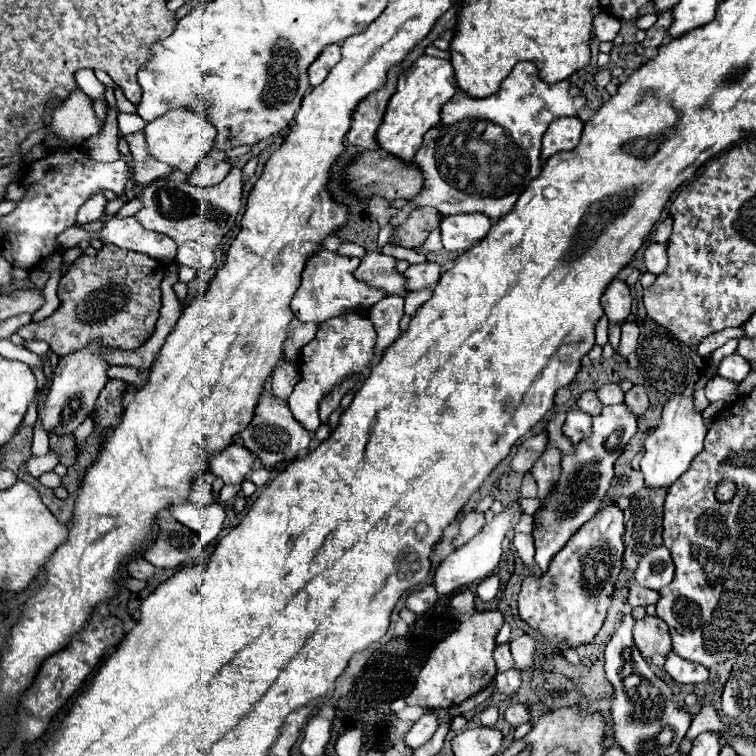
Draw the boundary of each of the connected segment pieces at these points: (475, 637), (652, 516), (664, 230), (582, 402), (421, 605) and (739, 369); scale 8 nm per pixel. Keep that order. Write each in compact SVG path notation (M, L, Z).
M468 590L458 592L452 598L450 608L452 612L458 612L460 620L454 632L446 636L442 642L438 642L438 646L434 646L426 664L420 668L414 690L406 696L408 706L452 708L456 704L462 704L466 698L474 696L482 688L486 688L496 676L494 648L496 648L496 636L504 624L504 616L500 614L500 610L476 612L474 594Z
M642 486L630 500L624 534L624 560L628 566L628 580L622 588L624 596L628 596L628 582L634 582L632 572L638 566L640 556L662 544L662 508L666 492L666 488Z
M668 216L666 220L662 220L662 222L658 224L656 234L654 234L654 240L656 240L656 242L666 244L666 242L668 242L668 238L670 238L670 232L672 232L672 218Z
M588 390L588 392L582 392L576 406L582 410L582 412L588 412L590 416L596 416L598 412L602 412L604 404L600 402L600 398L596 396L594 390Z
M428 584L422 590L416 590L406 598L406 608L412 610L414 614L424 614L428 608L434 606L436 600L438 600L438 594L436 594L434 586Z
M738 354L726 356L720 362L720 370L718 370L720 376L726 376L728 380L734 380L734 382L742 382L748 376L748 372L750 372L750 364Z

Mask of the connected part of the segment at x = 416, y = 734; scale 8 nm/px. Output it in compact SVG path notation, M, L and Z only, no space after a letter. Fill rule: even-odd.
M430 710L420 720L414 722L412 730L406 734L406 744L412 748L418 748L418 746L426 744L434 736L436 730L438 730L438 716L434 710Z

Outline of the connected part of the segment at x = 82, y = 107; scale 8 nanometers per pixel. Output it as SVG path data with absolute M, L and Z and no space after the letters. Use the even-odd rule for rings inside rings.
M72 92L70 98L66 98L54 112L52 112L52 130L56 136L60 136L62 148L76 148L82 140L102 132L102 126L96 120L96 114L92 110L92 100L82 92Z

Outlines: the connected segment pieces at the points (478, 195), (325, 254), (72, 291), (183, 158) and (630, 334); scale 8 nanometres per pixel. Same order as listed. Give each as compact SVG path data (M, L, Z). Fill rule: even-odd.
M518 62L512 68L512 72L504 78L498 90L500 92L488 98L472 98L458 90L452 96L452 100L448 100L442 106L438 126L430 128L424 134L422 148L416 152L412 160L412 164L422 172L422 178L424 178L422 192L418 192L416 198L410 198L408 204L402 210L398 210L390 219L389 224L380 230L377 240L379 248L389 243L392 229L403 224L411 210L420 206L432 206L444 216L460 214L460 212L480 212L492 220L506 216L514 208L524 188L540 174L540 168L542 168L540 146L542 146L542 136L548 124L560 116L574 116L574 112L578 112L586 104L586 94L576 84L570 86L568 80L558 82L558 84L544 84L536 76L536 66L532 62ZM440 166L446 168L446 174L440 172Z
M328 250L314 252L302 270L302 284L290 302L294 316L300 322L324 322L324 320L344 314L346 310L354 310L356 306L370 308L376 302L380 302L386 296L386 292L370 288L368 284L354 278L352 272L354 268L358 268L358 264L360 264L358 258L340 256Z
M104 244L96 256L82 254L74 260L68 272L60 278L58 310L40 320L30 322L18 330L24 340L44 340L58 356L86 348L88 340L102 340L106 348L136 350L156 328L160 316L160 282L164 278L164 264L144 254L126 252L114 244Z
M178 108L178 110L170 110L164 116L148 122L144 128L144 136L146 136L148 152L150 156L154 156L154 160L164 162L184 174L192 174L198 162L212 150L216 130L204 116L190 112L186 108Z
M624 322L622 324L622 338L616 348L616 354L622 358L628 358L638 346L638 324L636 322Z

